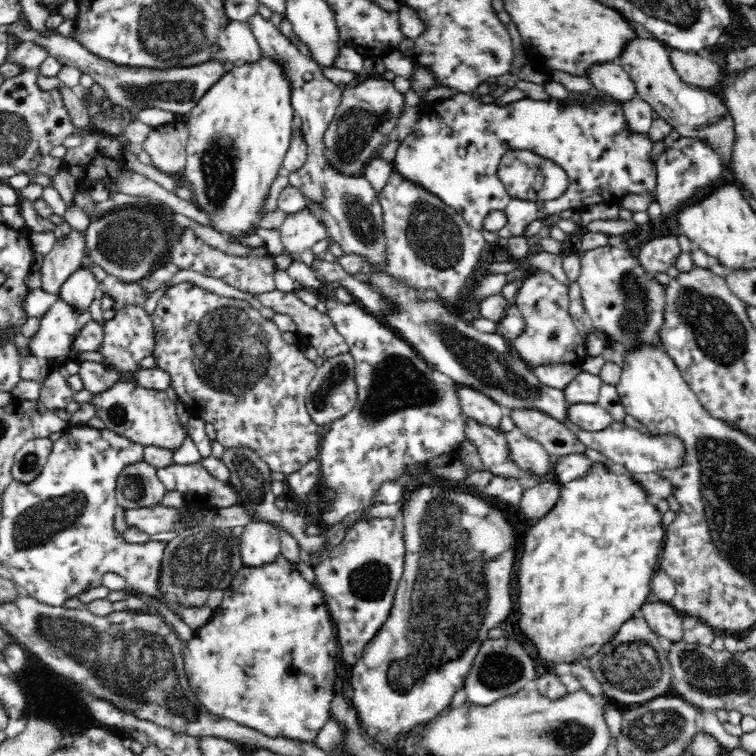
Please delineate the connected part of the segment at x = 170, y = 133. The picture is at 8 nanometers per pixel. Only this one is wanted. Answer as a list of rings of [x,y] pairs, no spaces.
[[[178,119],[168,125],[150,127],[142,148],[151,157],[153,166],[162,173],[182,173],[187,161],[188,139],[186,122]]]

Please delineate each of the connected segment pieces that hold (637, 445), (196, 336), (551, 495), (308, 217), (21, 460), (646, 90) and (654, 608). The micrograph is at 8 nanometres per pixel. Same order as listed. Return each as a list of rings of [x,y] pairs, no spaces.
[[[616,421],[604,430],[596,432],[588,432],[578,428],[572,429],[586,448],[598,450],[611,463],[622,464],[632,474],[640,474],[640,472],[655,472],[658,474],[662,471],[671,471],[682,467],[686,456],[688,456],[686,443],[677,434],[671,432],[650,433],[647,430]]]
[[[188,281],[168,288],[167,293],[162,296],[150,318],[153,321],[153,332],[155,333],[153,356],[156,359],[157,368],[164,370],[170,376],[171,388],[175,390],[181,411],[185,416],[194,416],[194,418],[202,418],[206,423],[210,422],[216,429],[216,441],[225,449],[233,450],[238,446],[253,449],[258,457],[270,467],[272,472],[282,472],[282,474],[289,475],[299,471],[312,458],[318,458],[321,441],[323,440],[322,431],[318,429],[320,425],[314,422],[305,406],[305,395],[317,372],[317,367],[314,361],[308,359],[297,345],[288,344],[282,339],[280,330],[272,320],[263,318],[259,310],[256,310],[243,299],[220,296]]]
[[[552,479],[539,481],[536,486],[523,489],[520,510],[527,518],[535,521],[552,510],[560,493],[560,486]]]
[[[308,206],[298,212],[286,214],[279,230],[282,244],[288,254],[300,255],[319,240],[327,239],[322,221],[309,211]]]
[[[38,438],[25,443],[12,460],[12,480],[21,483],[33,481],[42,472],[52,448],[53,442],[49,438]]]
[[[634,36],[626,42],[617,60],[630,75],[638,98],[648,102],[648,105],[680,136],[707,140],[717,149],[717,153],[721,154],[726,166],[731,162],[735,141],[734,117],[730,115],[722,97],[706,89],[682,82],[673,64],[670,63],[670,53],[664,44],[656,39]]]
[[[650,599],[640,606],[642,616],[648,626],[663,641],[682,641],[682,622],[684,615],[671,604]]]

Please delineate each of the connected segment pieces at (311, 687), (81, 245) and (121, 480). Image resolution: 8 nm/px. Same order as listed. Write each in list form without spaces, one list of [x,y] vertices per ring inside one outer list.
[[[282,554],[278,555],[274,561],[259,567],[243,566],[231,580],[230,586],[224,590],[221,605],[212,610],[212,616],[204,626],[194,630],[192,639],[186,642],[183,649],[183,663],[191,689],[199,698],[199,702],[210,713],[262,732],[270,738],[292,738],[304,742],[313,741],[317,737],[320,728],[324,726],[324,722],[331,714],[330,700],[334,694],[335,681],[337,680],[335,668],[339,659],[339,642],[336,638],[335,624],[328,612],[323,593],[314,584],[307,582],[298,571],[296,564],[288,561]]]
[[[72,228],[70,234],[63,240],[56,241],[54,248],[43,255],[42,290],[58,295],[66,279],[80,268],[86,248],[85,233]]]
[[[143,460],[126,464],[116,476],[116,500],[124,509],[154,506],[167,491],[157,477],[157,468]]]

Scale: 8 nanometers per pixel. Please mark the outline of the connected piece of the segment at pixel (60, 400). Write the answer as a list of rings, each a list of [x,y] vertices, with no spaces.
[[[47,369],[42,377],[42,390],[40,390],[39,401],[48,408],[48,410],[59,411],[70,402],[73,401],[74,391],[68,386],[65,380],[57,371],[57,369]]]

